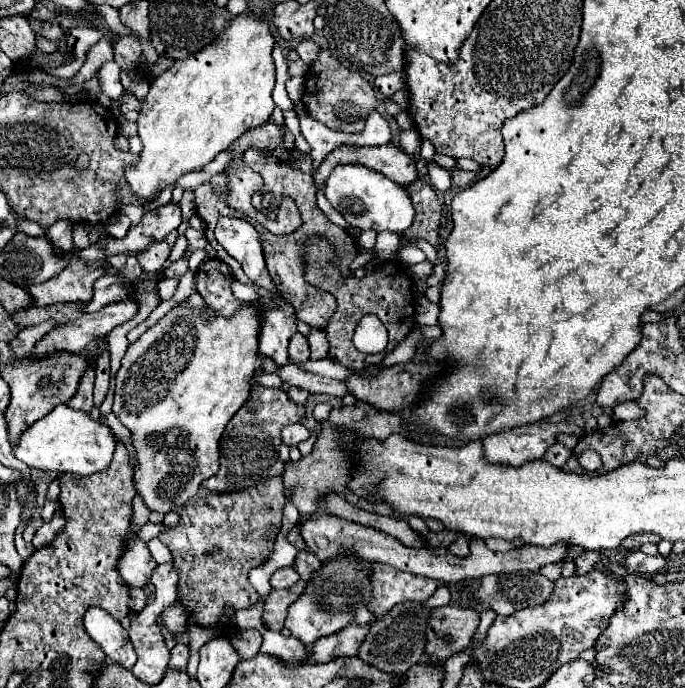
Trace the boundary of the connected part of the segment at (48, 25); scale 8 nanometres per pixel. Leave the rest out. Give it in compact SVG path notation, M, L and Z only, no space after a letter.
M44 21L40 31L40 35L46 39L57 41L61 38L63 32L58 25L53 24L49 21Z

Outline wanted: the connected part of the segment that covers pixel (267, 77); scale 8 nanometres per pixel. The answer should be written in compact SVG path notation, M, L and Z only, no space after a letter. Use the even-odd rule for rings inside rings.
M239 14L219 36L219 40L205 46L205 50L191 54L187 60L177 60L169 70L151 82L151 90L143 100L137 118L143 150L139 152L137 164L125 170L125 180L137 198L147 204L155 202L155 198L159 198L167 186L175 186L175 182L187 172L201 170L219 152L227 150L243 132L269 120L275 108L271 100L275 86L275 64L271 58L273 44L275 38L265 20L257 18L255 14Z

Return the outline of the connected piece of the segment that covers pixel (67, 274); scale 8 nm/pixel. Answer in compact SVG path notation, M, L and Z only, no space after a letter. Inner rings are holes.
M71 260L71 264L55 278L29 286L33 302L37 306L57 304L57 302L89 302L93 296L93 282L105 274L105 262L85 262Z

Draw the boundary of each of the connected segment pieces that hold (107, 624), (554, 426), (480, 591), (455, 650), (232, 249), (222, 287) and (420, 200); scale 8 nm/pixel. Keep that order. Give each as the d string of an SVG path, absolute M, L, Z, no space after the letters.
M91 606L85 612L83 624L85 624L87 634L103 648L103 652L109 658L113 658L125 668L131 668L135 664L137 654L133 650L133 644L129 642L127 630L107 610Z
M535 422L517 426L485 438L485 458L497 464L521 466L533 458L541 458L549 446L557 444L559 434L583 436L583 428L569 422Z
M537 572L491 574L473 590L471 600L495 610L499 616L509 616L521 608L545 602L553 592L553 582Z
M447 604L433 608L427 626L427 646L425 654L433 662L445 662L447 658L459 654L471 644L471 638L479 626L479 612L473 608Z
M221 216L215 226L215 238L227 250L227 254L243 266L245 274L249 274L249 280L269 288L271 292L277 290L267 272L261 240L253 224L243 218Z
M207 258L197 270L197 292L217 315L231 317L239 310L241 304L245 304L233 296L233 282L235 276L231 268L219 258Z
M417 180L409 184L409 194L415 206L415 222L409 230L405 230L403 238L425 238L433 246L439 242L439 218L441 218L441 204L435 196L435 190L429 182Z

